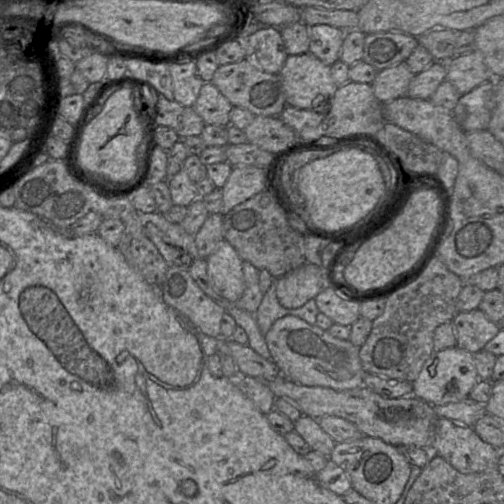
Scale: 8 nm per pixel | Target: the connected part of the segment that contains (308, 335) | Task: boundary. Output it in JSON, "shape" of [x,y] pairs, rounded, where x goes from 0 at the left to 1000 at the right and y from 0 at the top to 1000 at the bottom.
{"shape":[[[567,625],[550,633],[526,663],[538,714],[560,744],[605,766],[692,774],[720,764],[724,734],[712,692],[694,675],[661,669],[649,655],[617,645],[589,627]]]}

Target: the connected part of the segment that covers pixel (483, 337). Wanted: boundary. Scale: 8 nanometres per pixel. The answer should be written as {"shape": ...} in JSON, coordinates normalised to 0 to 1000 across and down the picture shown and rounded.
{"shape":[[[948,611],[907,621],[899,643],[907,687],[938,702],[958,694],[994,653],[988,641],[972,635]]]}

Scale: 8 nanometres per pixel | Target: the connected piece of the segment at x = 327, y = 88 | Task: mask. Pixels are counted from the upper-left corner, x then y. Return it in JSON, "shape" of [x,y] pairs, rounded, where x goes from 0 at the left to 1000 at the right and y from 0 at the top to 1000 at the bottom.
{"shape":[[[619,105],[571,109],[552,145],[567,208],[623,216],[655,196],[671,175],[655,131]]]}

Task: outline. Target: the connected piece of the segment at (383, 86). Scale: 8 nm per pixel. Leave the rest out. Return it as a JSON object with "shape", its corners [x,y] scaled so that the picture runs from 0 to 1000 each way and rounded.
{"shape":[[[806,123],[748,143],[738,169],[740,183],[758,204],[808,188],[810,173],[823,149]]]}

